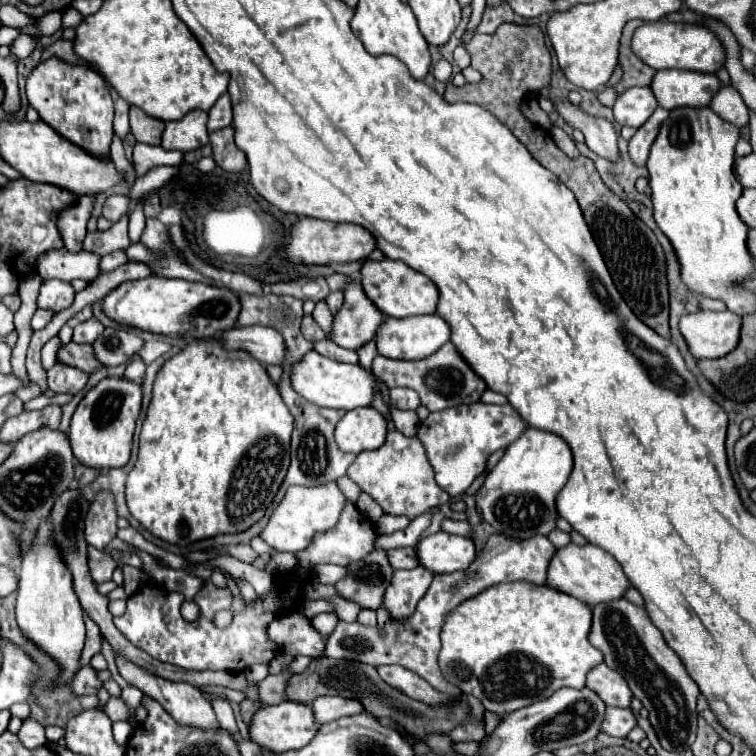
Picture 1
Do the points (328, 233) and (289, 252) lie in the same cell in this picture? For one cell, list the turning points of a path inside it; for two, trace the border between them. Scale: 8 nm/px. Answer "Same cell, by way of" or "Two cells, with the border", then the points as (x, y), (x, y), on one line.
Same cell, by way of (322, 226)

